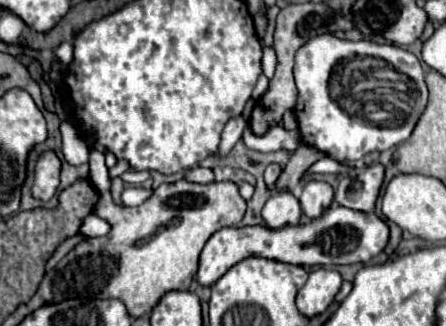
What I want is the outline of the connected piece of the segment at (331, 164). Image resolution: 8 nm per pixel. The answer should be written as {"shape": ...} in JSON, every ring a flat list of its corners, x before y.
{"shape":[[326,155,326,157,318,159,316,163,312,163,306,173,308,175,312,175,312,173,338,173,338,175,344,175,344,173,350,173,350,171,352,171,352,167,348,167,348,165,344,165,344,163,340,163,340,161]]}

